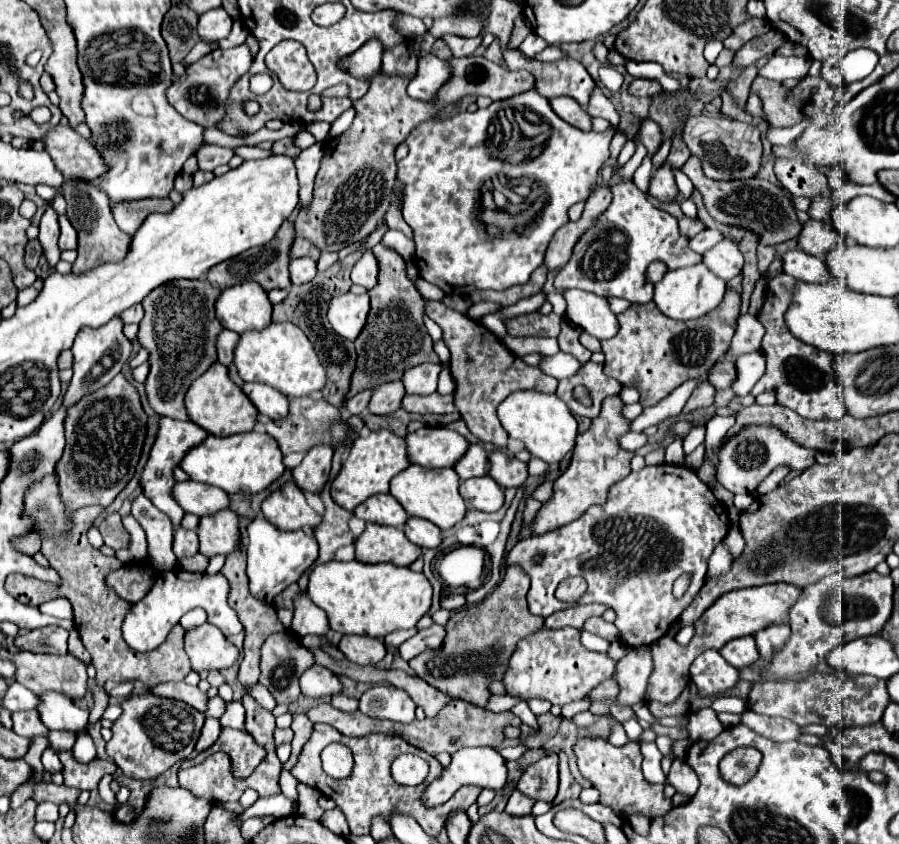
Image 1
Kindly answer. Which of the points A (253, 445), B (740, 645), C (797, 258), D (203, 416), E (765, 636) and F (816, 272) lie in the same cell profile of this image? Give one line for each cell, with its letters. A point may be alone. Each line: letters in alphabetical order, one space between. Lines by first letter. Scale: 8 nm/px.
A
B
C F
D
E

